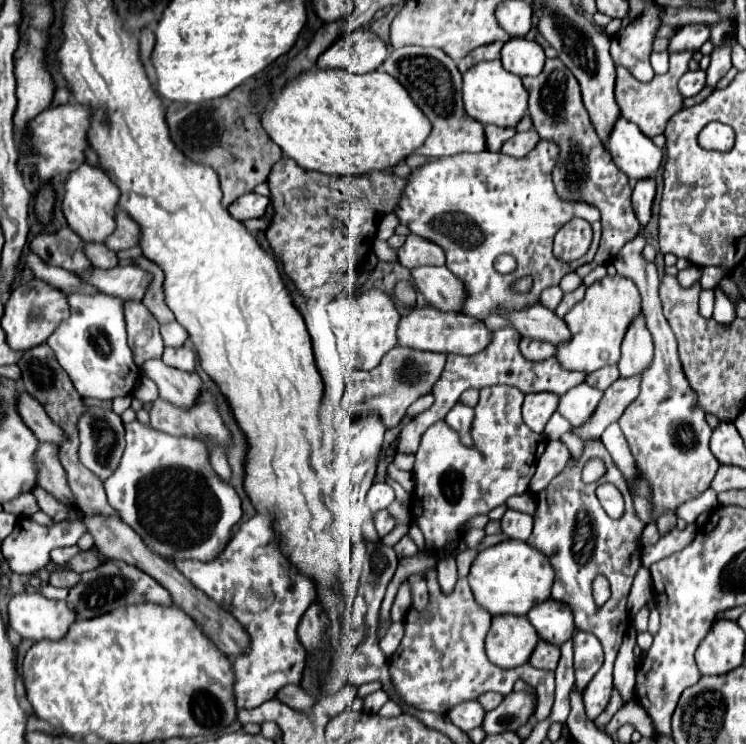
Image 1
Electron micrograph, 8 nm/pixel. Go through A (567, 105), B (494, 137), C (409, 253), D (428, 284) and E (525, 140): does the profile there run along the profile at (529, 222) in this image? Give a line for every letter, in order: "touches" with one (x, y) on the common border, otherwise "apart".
A: touches (574, 201)
B: touches (492, 151)
C: touches (434, 244)
D: touches (463, 285)
E: touches (521, 156)

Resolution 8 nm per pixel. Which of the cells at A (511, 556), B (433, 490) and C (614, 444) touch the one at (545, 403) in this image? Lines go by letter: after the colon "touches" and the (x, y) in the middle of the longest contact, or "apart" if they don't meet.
A: apart
B: touches (524, 421)
C: apart

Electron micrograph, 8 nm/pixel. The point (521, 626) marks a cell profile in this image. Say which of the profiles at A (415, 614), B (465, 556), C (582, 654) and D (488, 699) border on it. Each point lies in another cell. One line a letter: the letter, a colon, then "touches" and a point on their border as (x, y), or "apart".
A: touches (491, 660)
B: apart
C: apart
D: apart

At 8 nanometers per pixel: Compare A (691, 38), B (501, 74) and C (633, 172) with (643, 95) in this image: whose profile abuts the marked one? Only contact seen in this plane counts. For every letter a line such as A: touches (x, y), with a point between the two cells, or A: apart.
A: touches (682, 51)
B: apart
C: touches (637, 125)

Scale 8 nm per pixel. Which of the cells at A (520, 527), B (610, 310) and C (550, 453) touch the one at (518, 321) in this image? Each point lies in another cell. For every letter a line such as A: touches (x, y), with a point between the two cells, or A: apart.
A: apart
B: touches (569, 331)
C: apart

